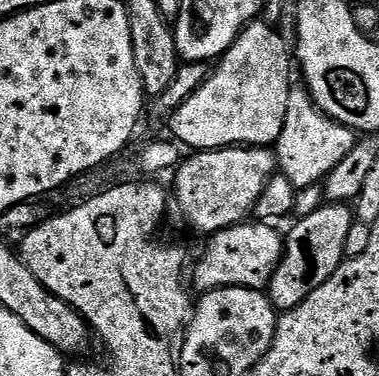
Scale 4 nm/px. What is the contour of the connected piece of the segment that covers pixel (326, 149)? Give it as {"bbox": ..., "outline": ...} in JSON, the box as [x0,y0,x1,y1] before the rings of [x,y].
{"bbox":[274,87,358,190],"outline":[[[294,87],[290,100],[286,102],[286,123],[282,123],[282,135],[278,135],[274,146],[276,164],[279,172],[287,179],[292,188],[299,190],[311,185],[319,185],[346,155],[356,150],[358,134],[348,129],[316,106],[307,88]]]}

